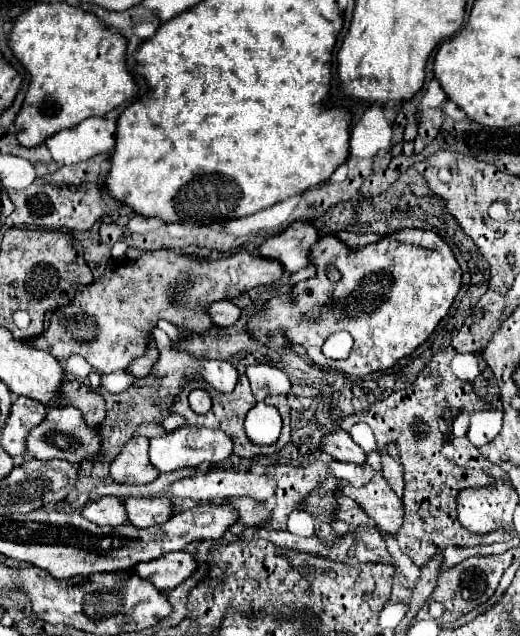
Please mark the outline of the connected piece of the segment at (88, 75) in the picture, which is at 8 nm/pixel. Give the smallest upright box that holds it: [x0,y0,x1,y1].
[9,2,139,148]

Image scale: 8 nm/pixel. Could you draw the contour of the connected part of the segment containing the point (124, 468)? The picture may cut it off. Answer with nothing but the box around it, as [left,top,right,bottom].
[111,438,159,484]

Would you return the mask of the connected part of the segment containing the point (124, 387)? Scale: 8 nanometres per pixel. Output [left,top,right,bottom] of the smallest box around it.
[101,370,137,394]

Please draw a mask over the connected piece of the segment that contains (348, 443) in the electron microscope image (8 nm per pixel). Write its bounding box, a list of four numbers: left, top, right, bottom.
[323,430,367,464]

